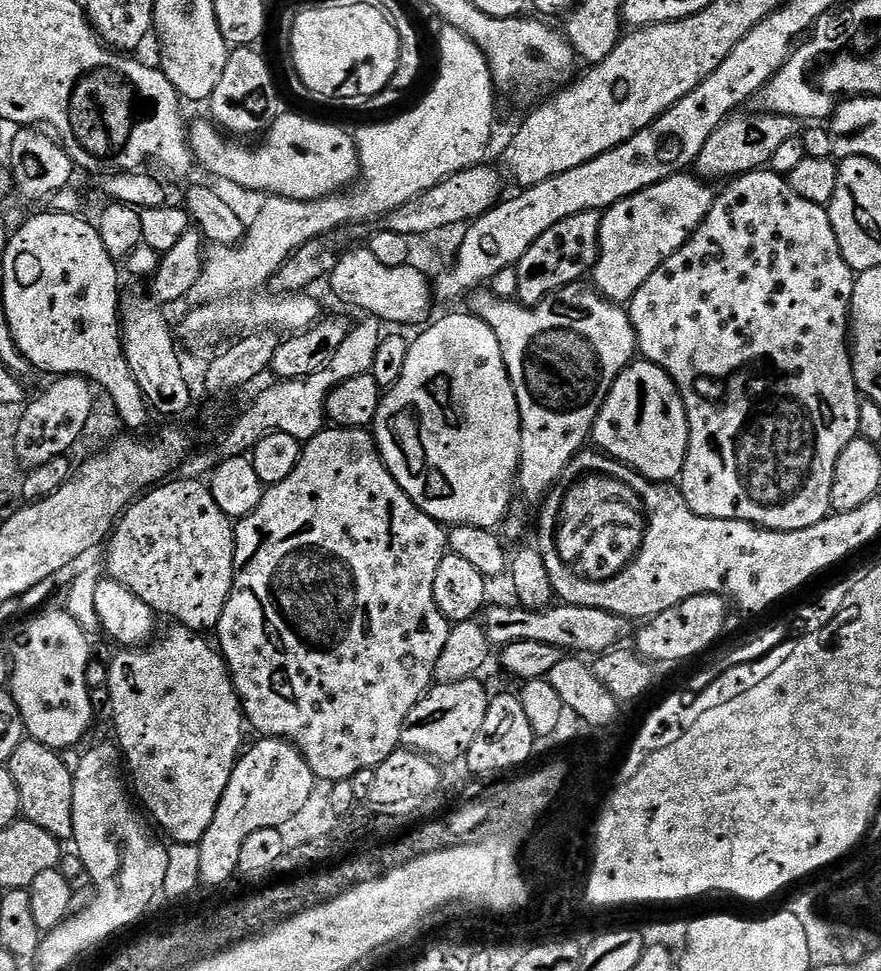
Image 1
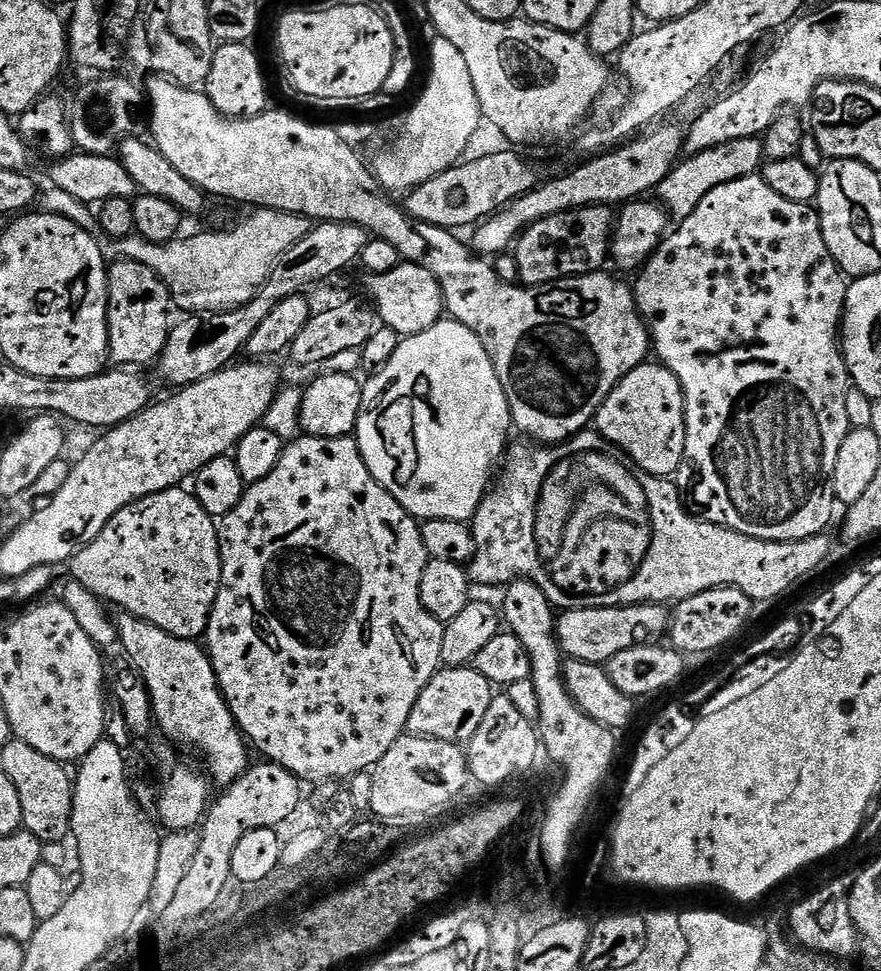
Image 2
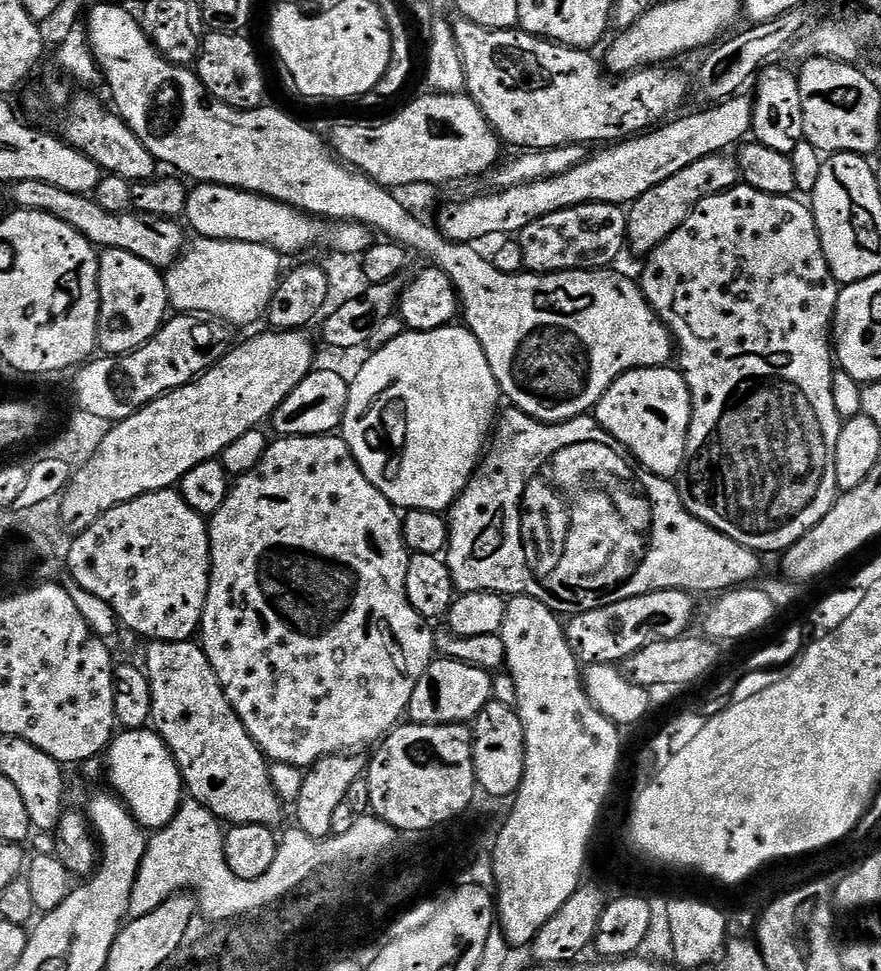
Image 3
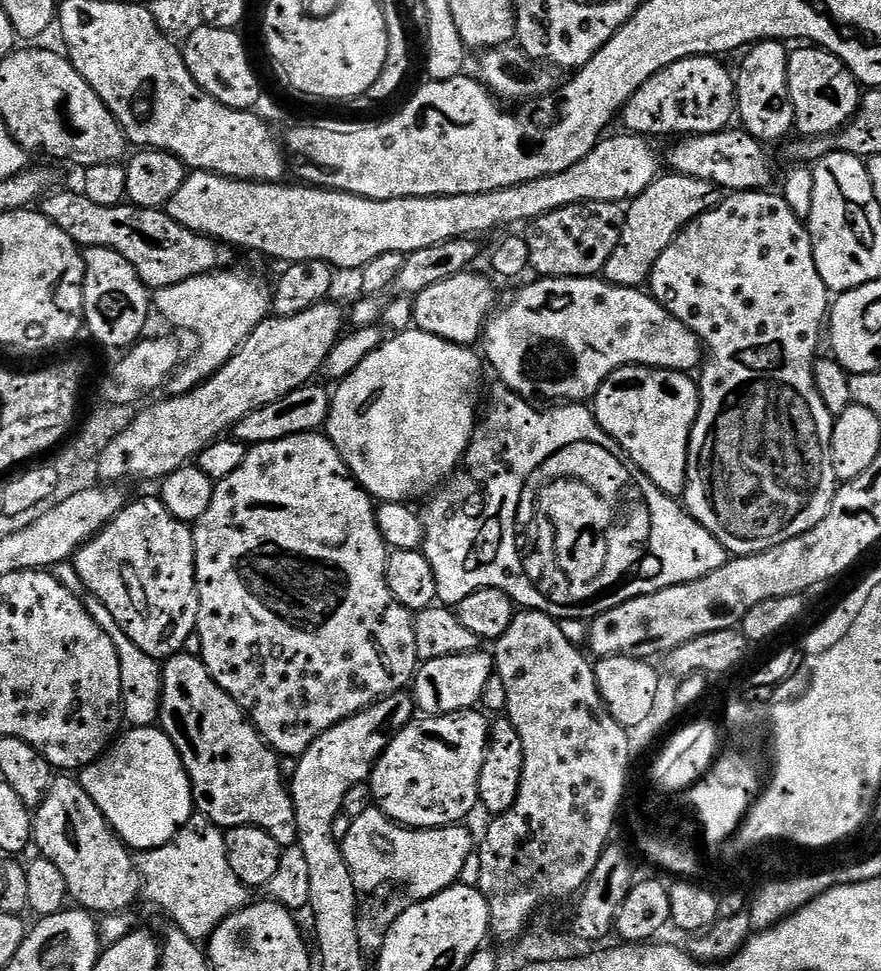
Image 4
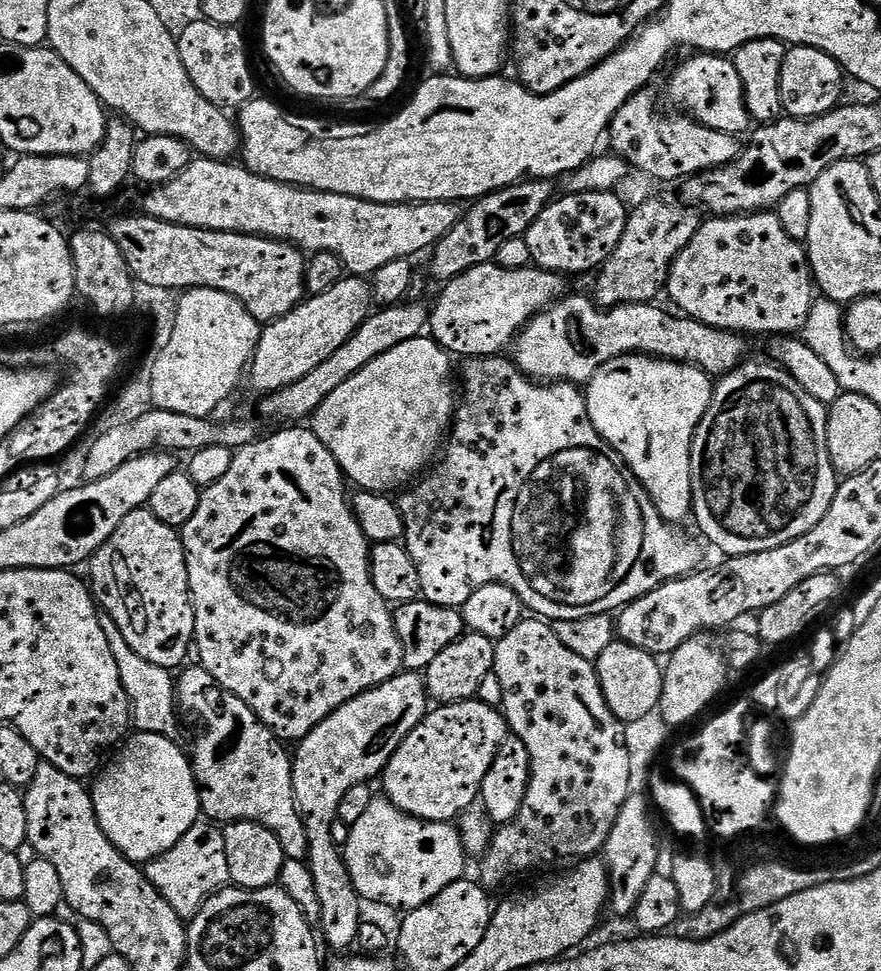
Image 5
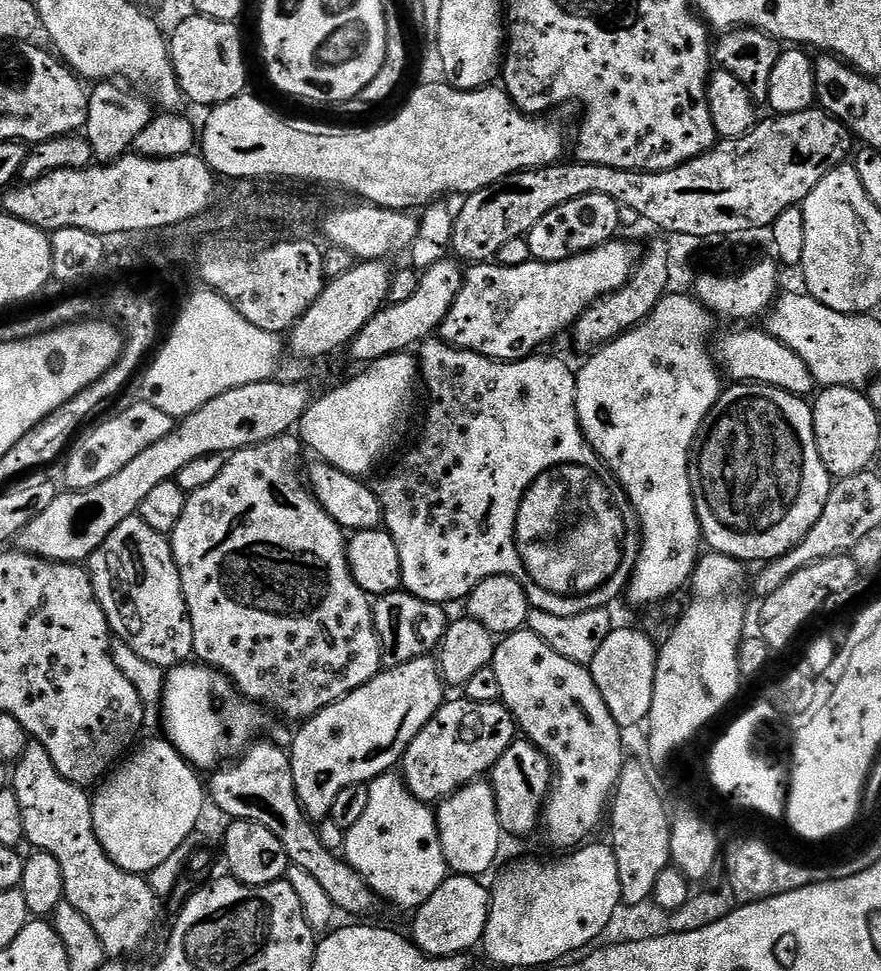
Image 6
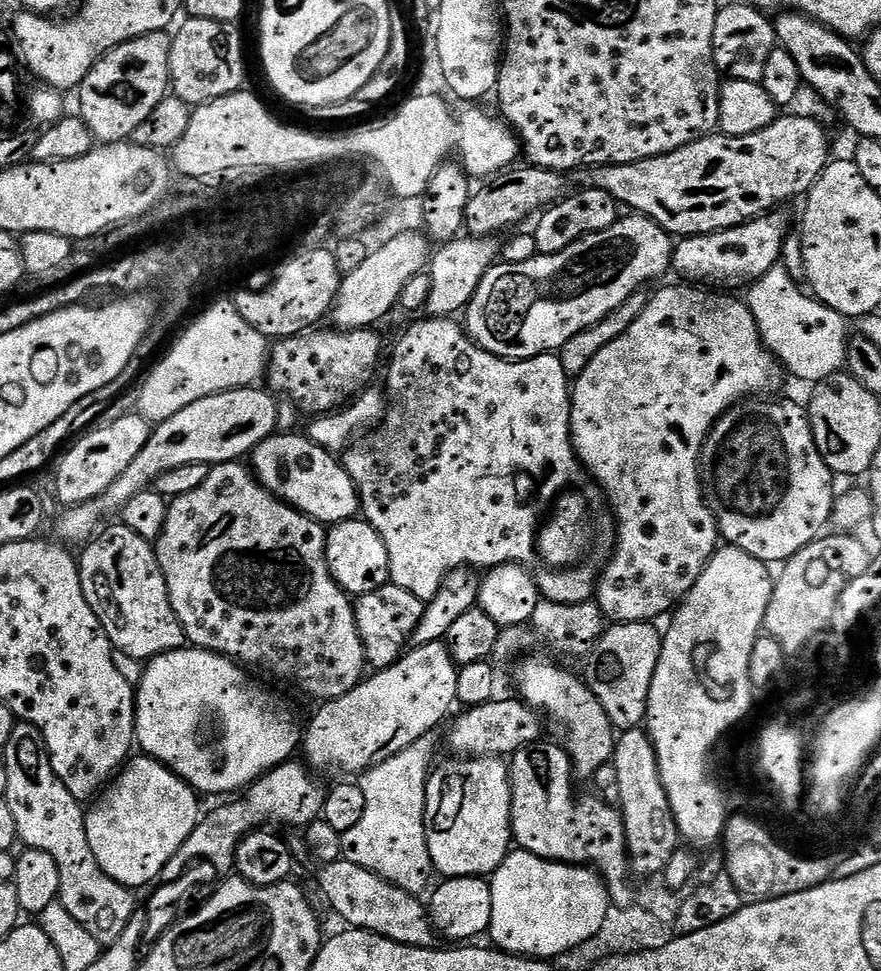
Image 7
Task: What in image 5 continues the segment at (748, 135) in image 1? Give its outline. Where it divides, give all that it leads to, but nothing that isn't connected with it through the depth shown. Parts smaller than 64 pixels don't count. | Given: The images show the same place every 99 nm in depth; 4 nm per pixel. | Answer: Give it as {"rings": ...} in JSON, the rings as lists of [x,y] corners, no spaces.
{"rings":[[[644,200],[637,208],[633,207],[629,211],[622,242],[618,242],[614,254],[610,254],[610,258],[594,276],[594,299],[601,308],[617,308],[620,304],[651,304],[659,292],[661,295],[665,291],[673,258],[688,245],[690,238],[694,238],[702,223],[702,216],[699,216],[701,213],[695,207],[680,204],[671,204],[668,200]]]}

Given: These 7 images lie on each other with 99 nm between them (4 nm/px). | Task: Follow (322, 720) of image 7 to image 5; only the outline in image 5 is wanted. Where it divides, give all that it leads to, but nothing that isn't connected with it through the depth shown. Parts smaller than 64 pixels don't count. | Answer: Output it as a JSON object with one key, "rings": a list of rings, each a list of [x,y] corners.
{"rings":[[[411,670],[401,671],[400,675],[374,686],[363,692],[361,696],[355,696],[350,702],[346,702],[330,718],[326,718],[313,730],[306,739],[299,741],[297,752],[294,752],[292,762],[292,785],[296,795],[296,805],[300,811],[302,822],[306,826],[308,835],[307,865],[310,874],[314,878],[314,890],[318,890],[320,902],[319,927],[324,928],[322,940],[336,950],[348,950],[356,940],[356,935],[362,927],[360,917],[361,898],[352,881],[352,872],[344,861],[342,848],[331,837],[331,823],[339,814],[339,802],[345,797],[351,787],[359,784],[367,784],[374,781],[376,776],[383,773],[384,767],[390,762],[390,758],[398,750],[398,746],[413,732],[430,711],[430,697],[428,687],[424,685],[421,673]]]}

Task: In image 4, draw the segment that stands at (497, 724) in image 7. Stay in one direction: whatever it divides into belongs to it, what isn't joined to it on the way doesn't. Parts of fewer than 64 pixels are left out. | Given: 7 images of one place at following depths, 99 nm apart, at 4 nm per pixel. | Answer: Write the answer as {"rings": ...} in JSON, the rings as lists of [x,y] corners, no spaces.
{"rings":[[[480,710],[413,719],[372,767],[375,807],[406,828],[446,828],[464,822],[480,804],[478,778],[488,752],[489,727],[489,717]]]}

